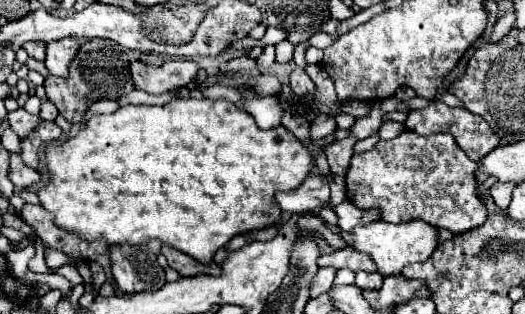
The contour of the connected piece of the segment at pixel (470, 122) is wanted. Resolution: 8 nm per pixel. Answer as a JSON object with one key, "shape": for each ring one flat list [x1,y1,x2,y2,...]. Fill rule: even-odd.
{"shape":[[430,101,430,105,426,109,410,111,404,125,406,125,406,129,416,131,420,135,428,135,428,133,436,133,436,131,438,133,452,133,452,137,456,139,460,149,472,161,476,161,478,157,484,157,484,153,490,153,490,149,494,149,500,143,500,137,492,131,492,127,480,115,474,115,474,113,462,109,462,107,448,107,442,101]]}

